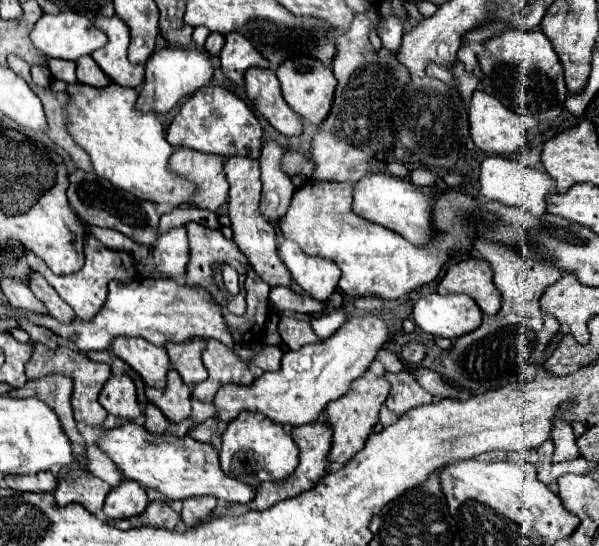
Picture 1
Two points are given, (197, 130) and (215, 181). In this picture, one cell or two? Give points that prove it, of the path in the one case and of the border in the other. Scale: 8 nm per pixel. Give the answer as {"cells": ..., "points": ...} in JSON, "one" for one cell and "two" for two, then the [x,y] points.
{"cells":"two","points":[[174,150],[180,148],[189,148],[192,150],[197,150],[198,152],[203,152],[204,154],[217,154],[226,158]]}

